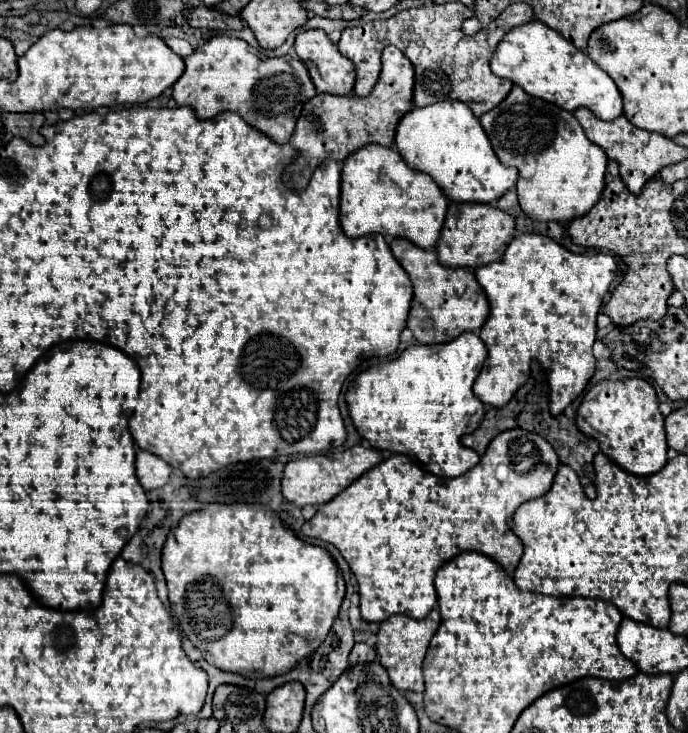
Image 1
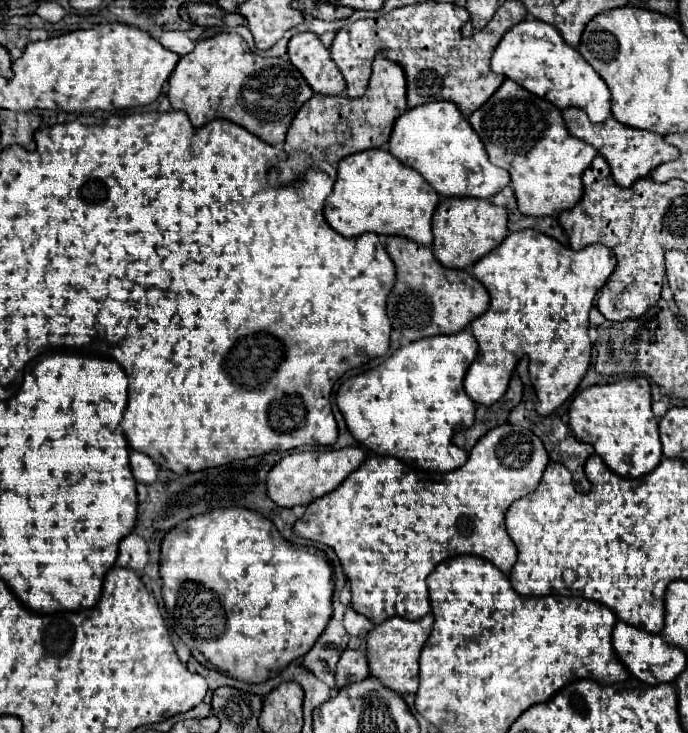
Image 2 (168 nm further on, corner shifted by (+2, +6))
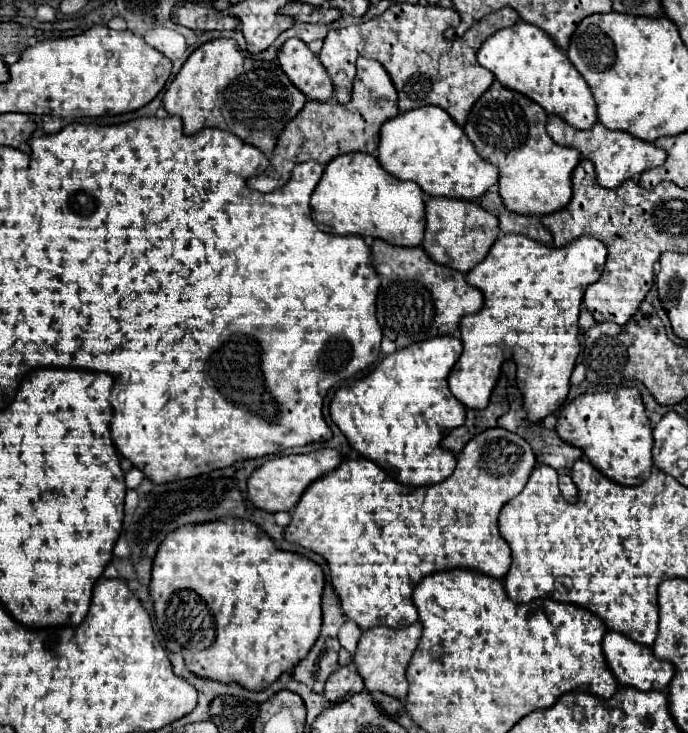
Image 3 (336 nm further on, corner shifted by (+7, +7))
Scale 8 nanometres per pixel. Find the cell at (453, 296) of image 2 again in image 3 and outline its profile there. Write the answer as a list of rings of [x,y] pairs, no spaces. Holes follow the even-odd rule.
[[[374,239],[372,259],[382,279],[376,303],[378,323],[384,337],[394,341],[398,349],[438,335],[452,335],[460,319],[476,313],[484,303],[482,293],[468,285],[460,271],[434,263],[422,247],[396,247]]]

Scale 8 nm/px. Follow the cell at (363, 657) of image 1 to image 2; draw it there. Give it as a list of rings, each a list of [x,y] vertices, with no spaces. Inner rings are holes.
[[[347,648],[343,652],[343,656],[339,658],[339,664],[337,664],[337,672],[335,672],[337,686],[341,688],[341,686],[345,686],[349,682],[363,680],[365,676],[369,676],[369,666],[367,666],[365,652]]]

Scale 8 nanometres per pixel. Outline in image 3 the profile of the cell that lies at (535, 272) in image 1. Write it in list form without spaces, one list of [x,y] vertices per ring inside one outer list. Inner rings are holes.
[[[500,235],[486,259],[466,273],[466,281],[478,287],[484,295],[484,307],[460,319],[460,341],[464,351],[448,375],[448,387],[452,395],[470,409],[482,409],[488,405],[494,383],[500,375],[500,365],[504,359],[514,359],[516,363],[516,383],[524,397],[524,409],[532,423],[542,421],[546,415],[554,413],[568,397],[570,375],[580,353],[578,345],[578,313],[584,297],[584,289],[596,283],[602,275],[606,263],[606,247],[594,237],[578,237],[568,245],[556,249],[540,245],[524,235]]]

